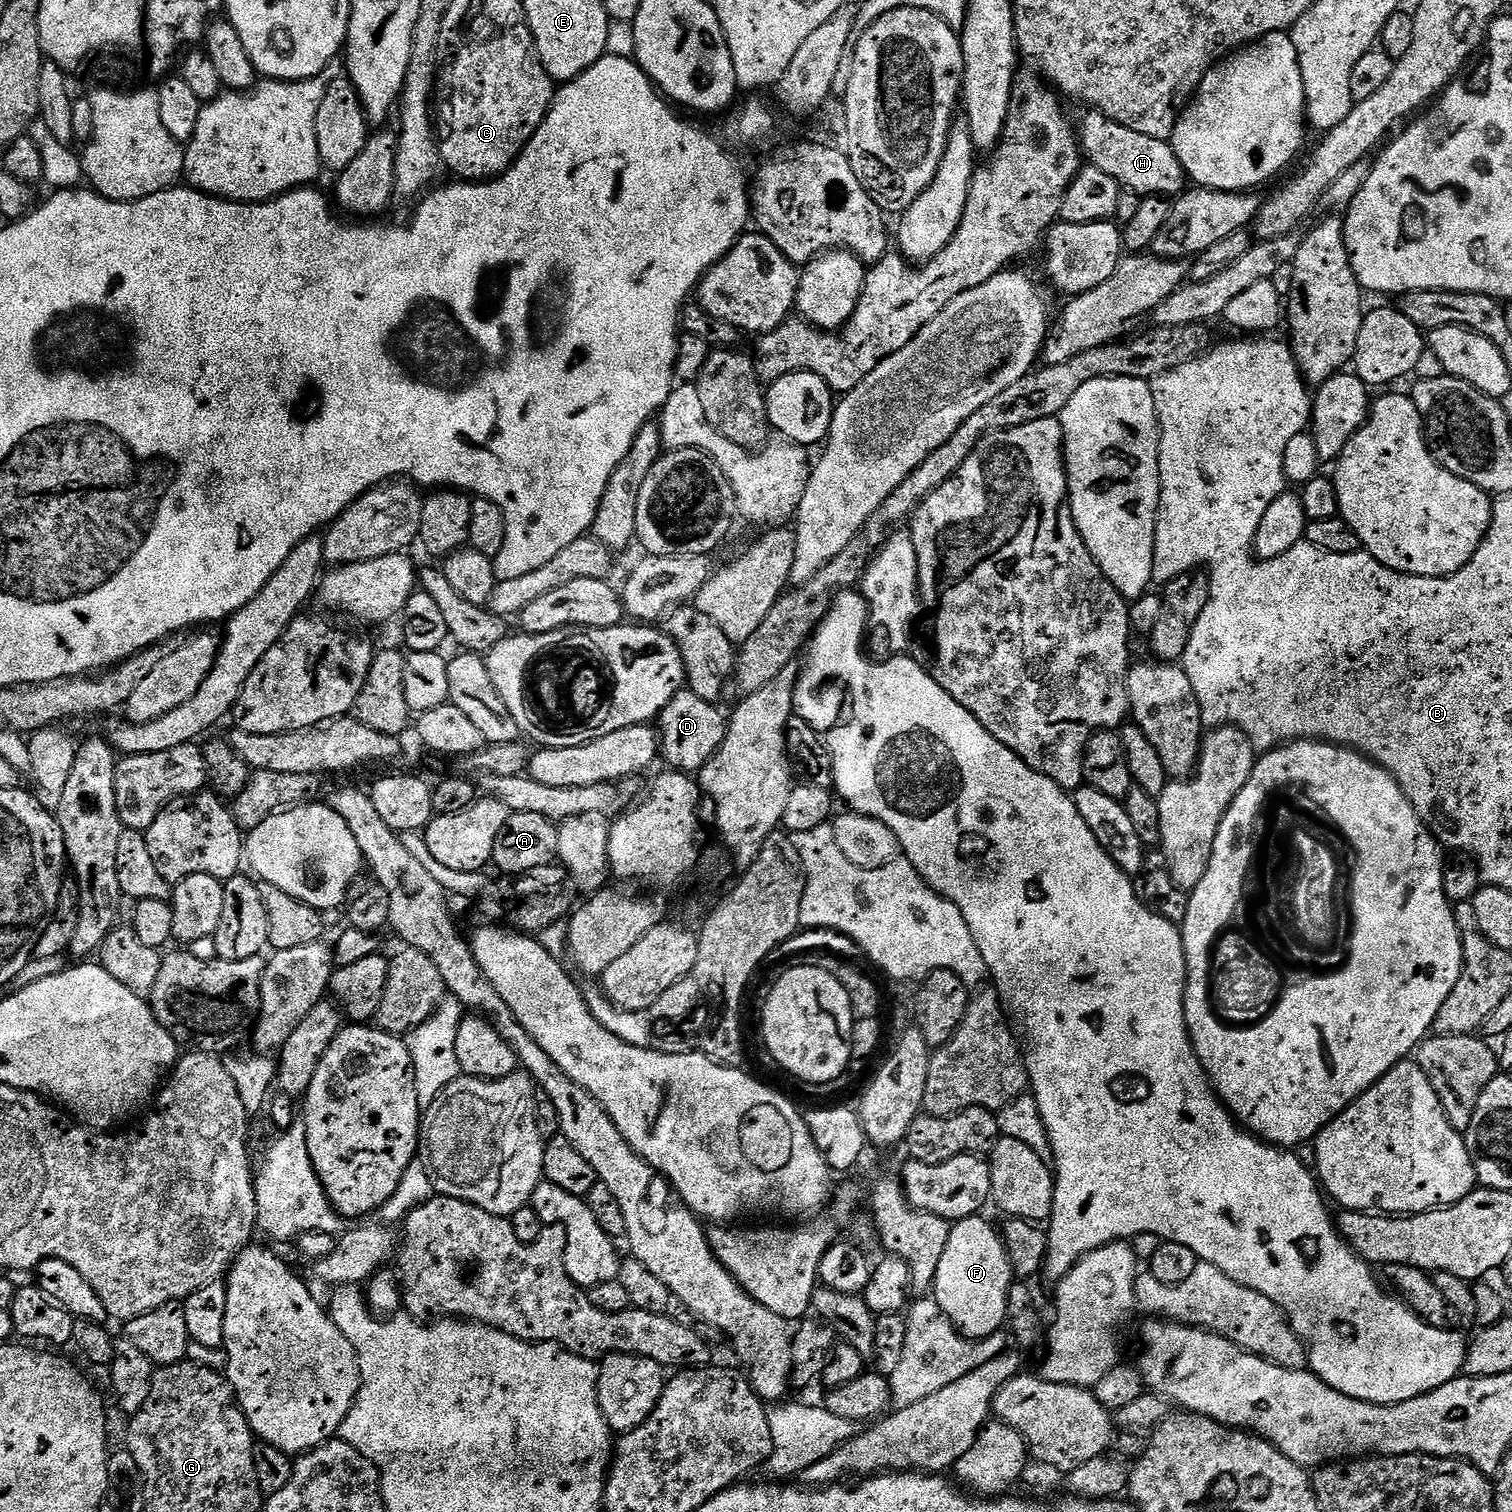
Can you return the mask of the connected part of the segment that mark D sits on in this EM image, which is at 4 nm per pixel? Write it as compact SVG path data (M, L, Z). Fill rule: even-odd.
M681 690L670 698L670 702L658 717L658 739L660 742L659 755L665 760L669 769L689 774L699 773L700 769L714 758L714 754L722 746L728 733L728 720L716 709L717 705L711 700L698 698L690 690Z

